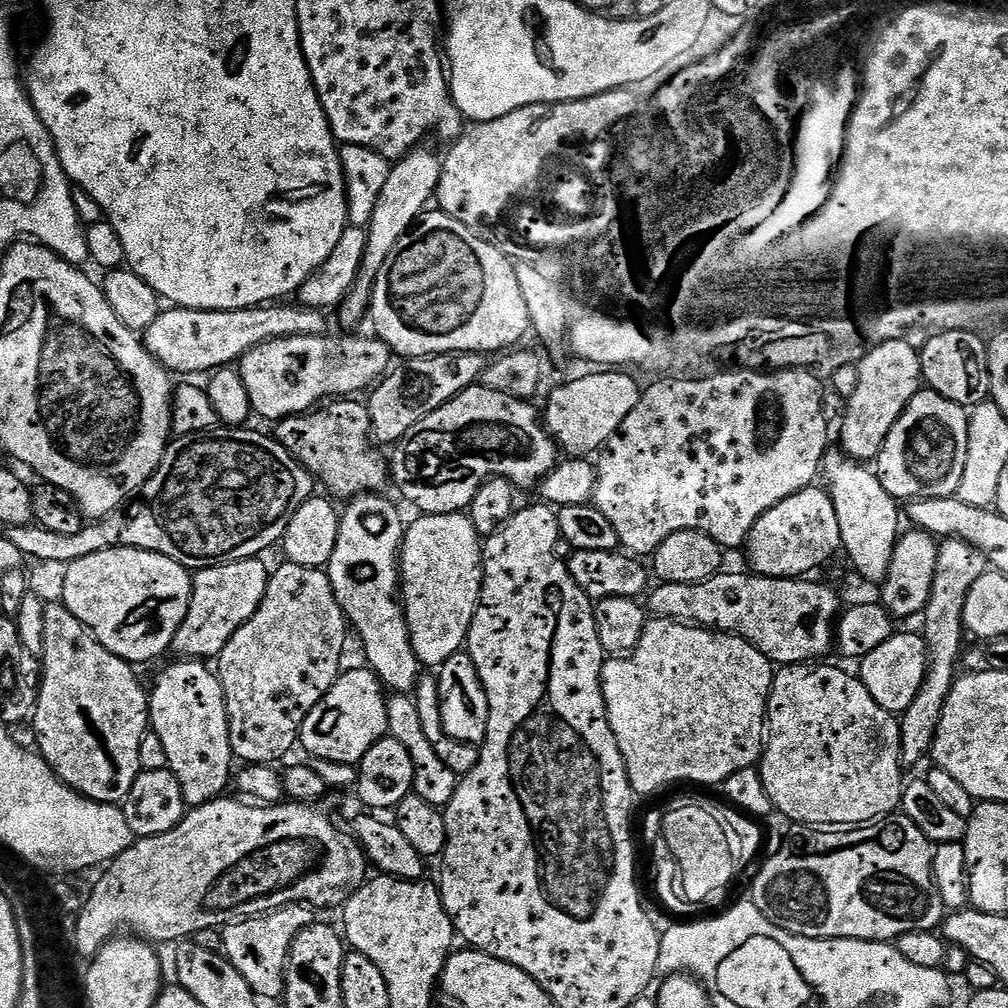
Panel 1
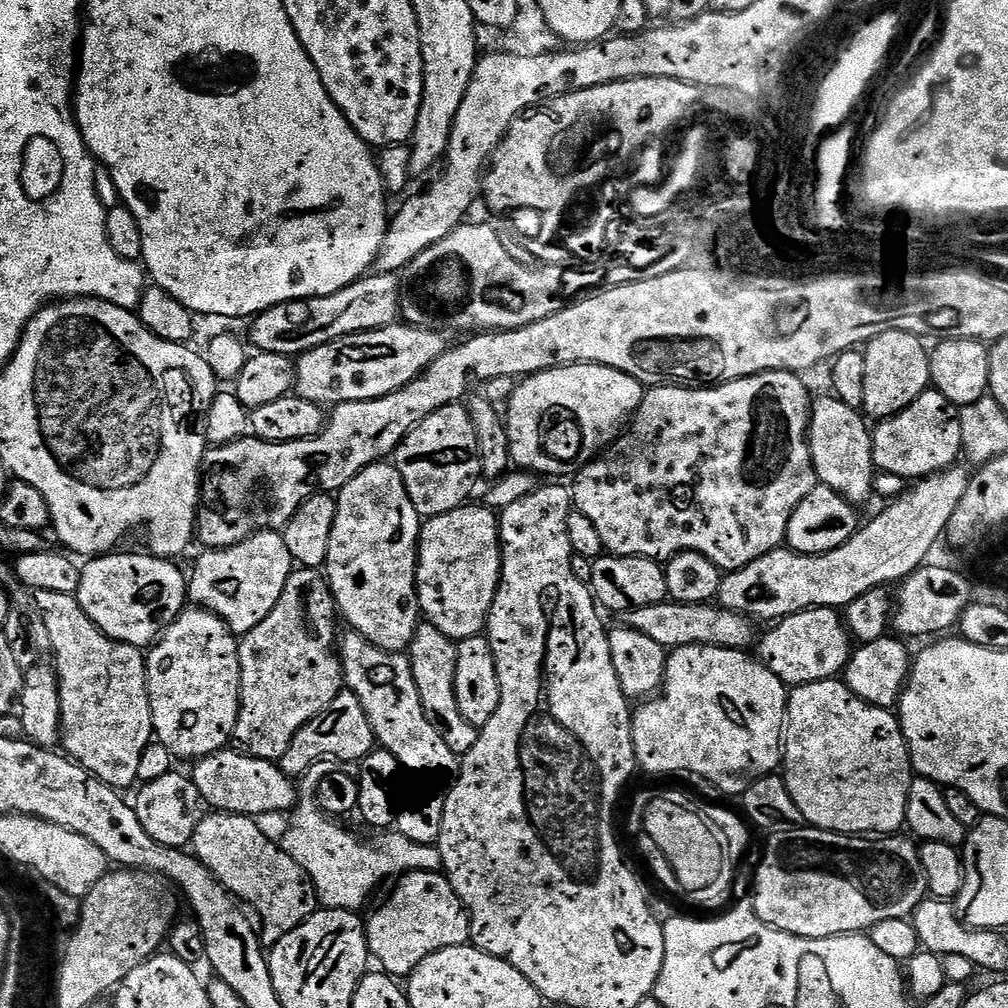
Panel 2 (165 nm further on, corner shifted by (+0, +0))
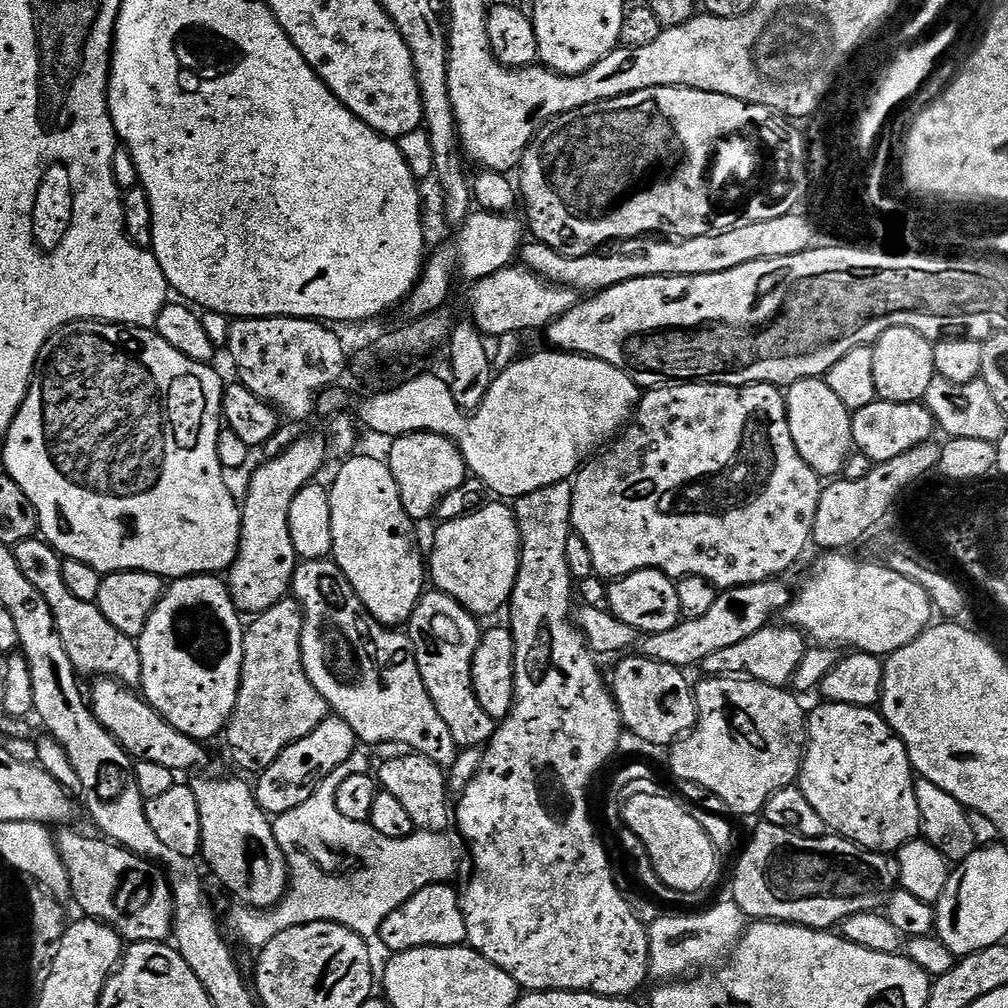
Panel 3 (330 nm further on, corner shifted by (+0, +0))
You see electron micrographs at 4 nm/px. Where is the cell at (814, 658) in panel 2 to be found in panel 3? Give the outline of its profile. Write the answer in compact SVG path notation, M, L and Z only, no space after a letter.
M769 626L758 630L758 634L750 634L750 638L742 638L734 646L726 646L726 650L714 650L702 665L703 675L727 676L739 674L744 678L761 680L763 684L769 684L775 688L783 688L791 685L794 670L802 663L802 658L810 646L803 632L795 626Z

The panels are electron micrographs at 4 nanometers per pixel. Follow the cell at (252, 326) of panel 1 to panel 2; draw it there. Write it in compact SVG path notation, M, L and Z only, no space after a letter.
M377 271L338 290L338 294L311 296L305 300L282 302L260 313L251 321L251 347L257 352L299 358L303 352L309 352L343 336L349 336L355 332L373 332L379 328L388 328L391 324L397 323L401 315L401 295L401 277L391 272Z

